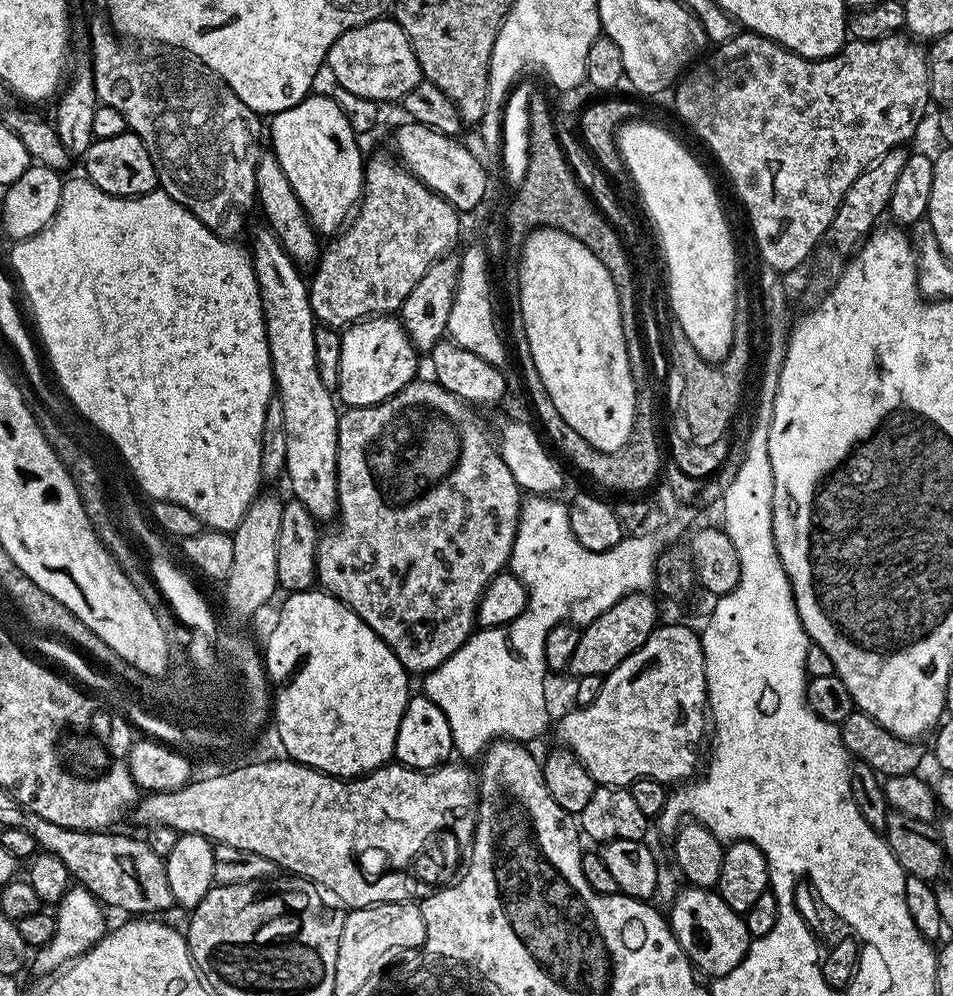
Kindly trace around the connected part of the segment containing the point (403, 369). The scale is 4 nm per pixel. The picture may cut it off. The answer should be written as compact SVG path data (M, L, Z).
M391 315L365 318L343 329L339 403L348 408L381 404L417 379L416 356L418 350L404 332L404 325Z

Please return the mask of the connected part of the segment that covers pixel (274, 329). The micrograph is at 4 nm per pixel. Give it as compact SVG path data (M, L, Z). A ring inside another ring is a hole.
M264 226L252 240L250 255L256 281L260 287L264 325L268 335L268 355L270 357L270 376L280 389L278 395L282 402L282 410L286 418L286 481L292 487L291 495L318 522L324 522L337 515L336 499L338 498L338 422L340 416L337 401L326 386L322 386L322 378L318 378L318 358L314 358L314 330L318 326L316 315L312 313L308 297L309 281L300 277L301 269L282 242L274 235L272 229Z

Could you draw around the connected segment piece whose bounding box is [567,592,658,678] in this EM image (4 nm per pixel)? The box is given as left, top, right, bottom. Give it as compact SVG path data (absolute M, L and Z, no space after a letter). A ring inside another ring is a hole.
M629 592L627 596L614 602L614 606L610 606L610 610L606 610L589 624L583 625L578 638L578 647L574 650L574 658L570 658L567 671L573 672L573 677L576 678L607 676L627 656L634 654L636 647L643 644L646 638L650 638L650 634L658 626L656 608L657 601L648 592ZM645 598L646 604L642 604L642 606L640 606L640 602L634 602L634 600L645 600Z

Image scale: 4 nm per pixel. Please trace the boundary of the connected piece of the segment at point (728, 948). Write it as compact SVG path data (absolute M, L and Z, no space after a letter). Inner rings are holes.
M684 886L672 904L670 923L676 941L688 959L701 973L704 971L708 978L730 974L730 970L734 970L734 966L738 966L738 962L742 962L748 952L750 937L744 917L726 906L719 891Z

